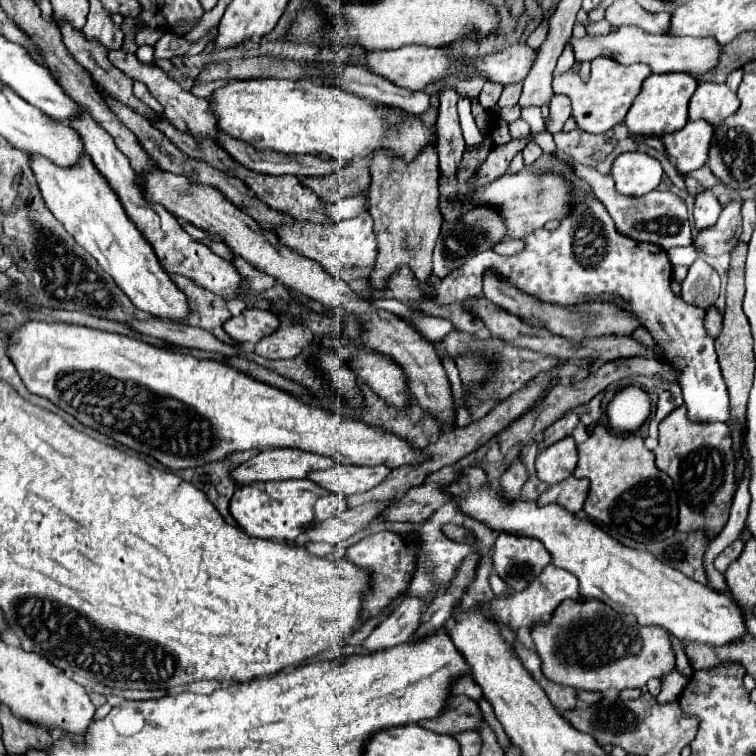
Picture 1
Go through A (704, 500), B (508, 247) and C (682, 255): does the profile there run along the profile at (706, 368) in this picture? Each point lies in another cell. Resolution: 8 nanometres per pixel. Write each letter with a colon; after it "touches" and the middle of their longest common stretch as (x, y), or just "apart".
A: touches (701, 421)
B: touches (511, 254)
C: touches (668, 257)

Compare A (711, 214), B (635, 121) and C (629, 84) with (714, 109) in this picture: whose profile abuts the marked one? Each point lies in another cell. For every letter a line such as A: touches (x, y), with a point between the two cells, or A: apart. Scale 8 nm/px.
A: apart
B: touches (689, 100)
C: apart

